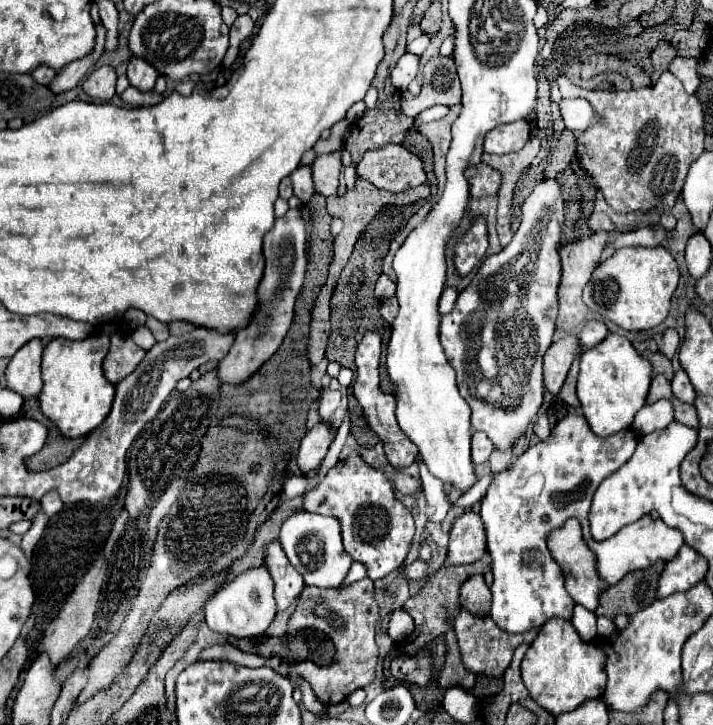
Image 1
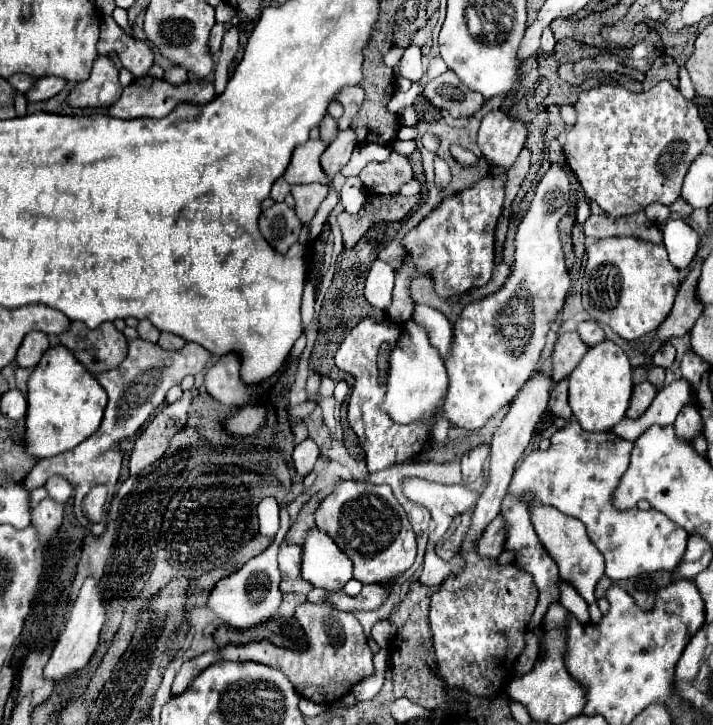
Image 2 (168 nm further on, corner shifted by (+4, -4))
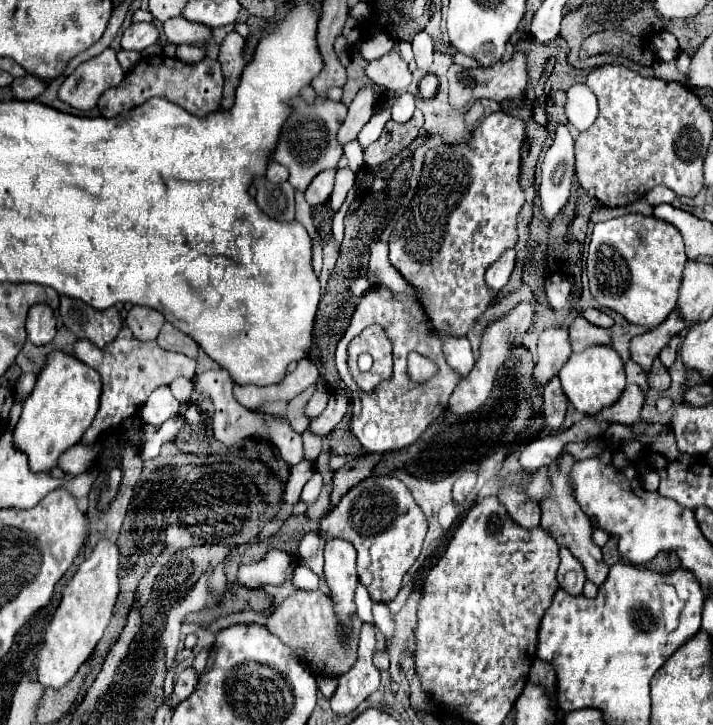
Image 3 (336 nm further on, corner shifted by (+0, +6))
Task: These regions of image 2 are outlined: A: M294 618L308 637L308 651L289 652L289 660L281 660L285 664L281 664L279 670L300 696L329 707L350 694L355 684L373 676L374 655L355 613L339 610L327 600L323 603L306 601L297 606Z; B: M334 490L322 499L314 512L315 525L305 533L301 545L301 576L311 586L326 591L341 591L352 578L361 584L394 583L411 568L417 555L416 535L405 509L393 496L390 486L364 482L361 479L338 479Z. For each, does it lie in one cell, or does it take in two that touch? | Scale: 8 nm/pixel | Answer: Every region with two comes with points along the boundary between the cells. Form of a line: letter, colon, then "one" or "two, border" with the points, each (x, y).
A: one
B: two, border (315, 525), (322, 529), (351, 560), (353, 577)

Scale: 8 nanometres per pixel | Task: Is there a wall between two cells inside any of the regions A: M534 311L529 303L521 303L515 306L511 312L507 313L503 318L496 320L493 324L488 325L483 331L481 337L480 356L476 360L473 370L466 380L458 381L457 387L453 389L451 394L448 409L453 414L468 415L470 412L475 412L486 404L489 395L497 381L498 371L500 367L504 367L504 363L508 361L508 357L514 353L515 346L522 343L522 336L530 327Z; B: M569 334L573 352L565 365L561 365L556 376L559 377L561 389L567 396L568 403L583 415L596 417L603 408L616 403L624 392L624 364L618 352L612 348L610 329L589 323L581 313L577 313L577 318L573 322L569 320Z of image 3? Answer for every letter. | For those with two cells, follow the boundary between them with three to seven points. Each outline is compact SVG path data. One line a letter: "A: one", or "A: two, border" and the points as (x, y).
A: one
B: two, border (611, 346), (594, 344), (588, 345), (580, 351), (573, 352)

